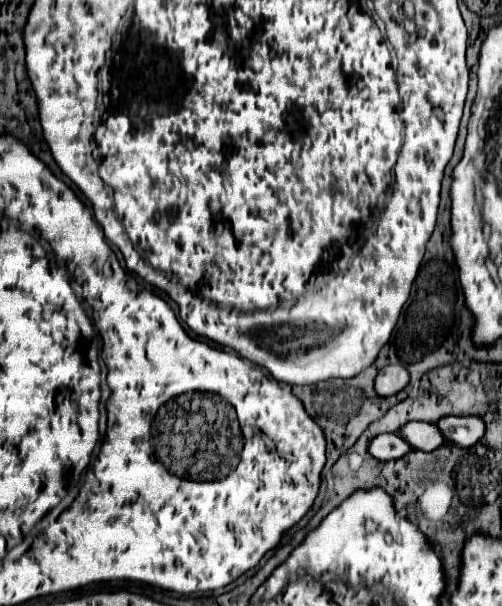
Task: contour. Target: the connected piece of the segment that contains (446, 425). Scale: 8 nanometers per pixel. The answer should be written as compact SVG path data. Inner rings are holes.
M449 415L437 421L437 427L441 429L441 433L445 433L445 441L449 441L449 445L459 445L459 447L475 445L485 433L485 425L479 417Z

